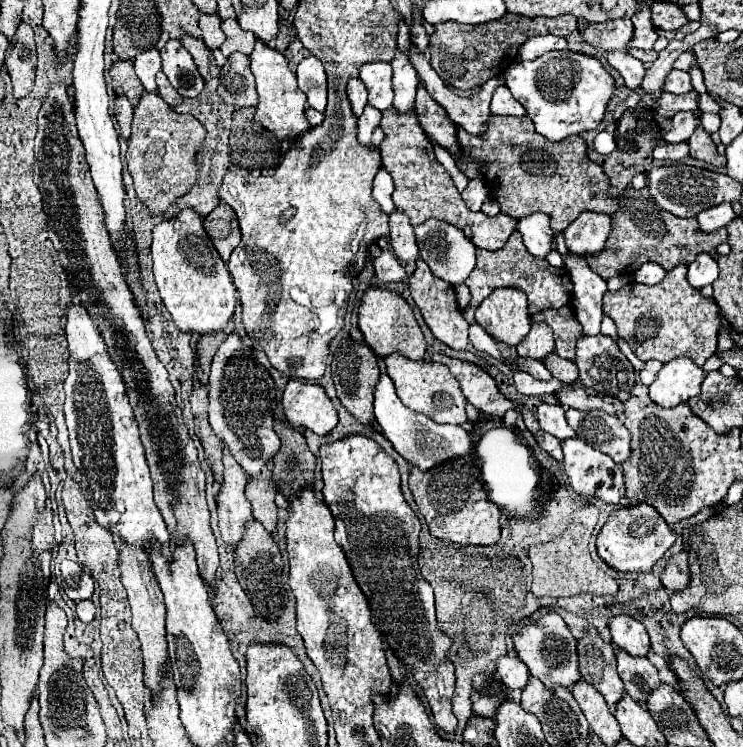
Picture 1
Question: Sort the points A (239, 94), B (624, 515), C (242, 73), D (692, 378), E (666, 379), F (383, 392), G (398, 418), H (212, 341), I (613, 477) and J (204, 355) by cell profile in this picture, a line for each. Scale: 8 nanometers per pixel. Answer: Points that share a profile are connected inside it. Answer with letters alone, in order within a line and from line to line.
A C
B
D E
F G
H J
I

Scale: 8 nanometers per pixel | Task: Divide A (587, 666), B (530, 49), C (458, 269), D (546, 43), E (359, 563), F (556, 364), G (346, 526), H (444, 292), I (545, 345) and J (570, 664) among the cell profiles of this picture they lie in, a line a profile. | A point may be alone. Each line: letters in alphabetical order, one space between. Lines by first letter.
A
B D
C
E G
F
H
I
J

